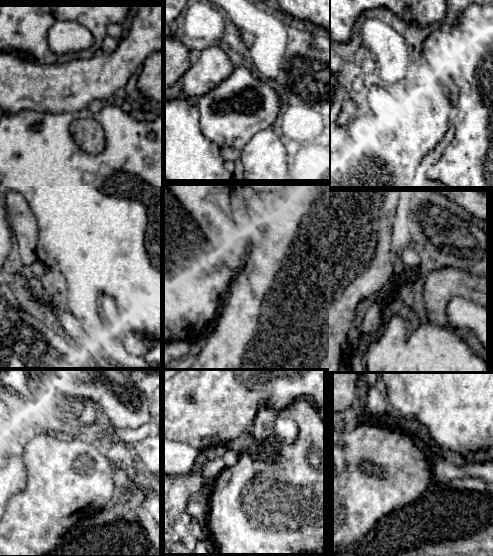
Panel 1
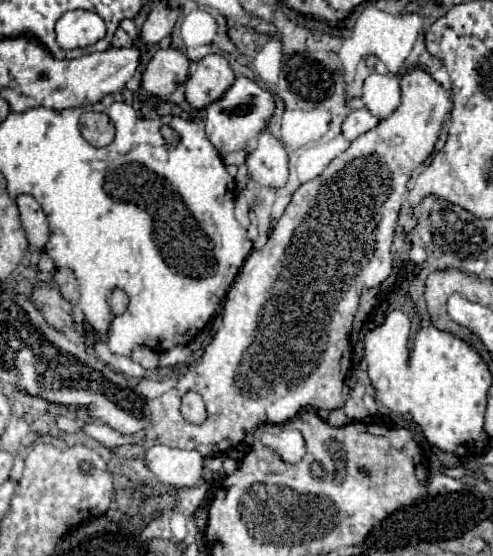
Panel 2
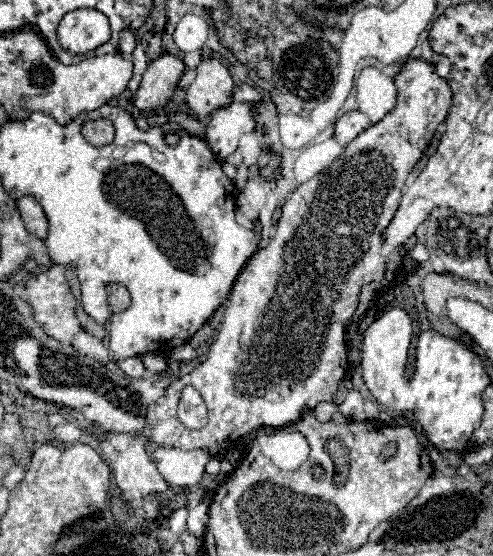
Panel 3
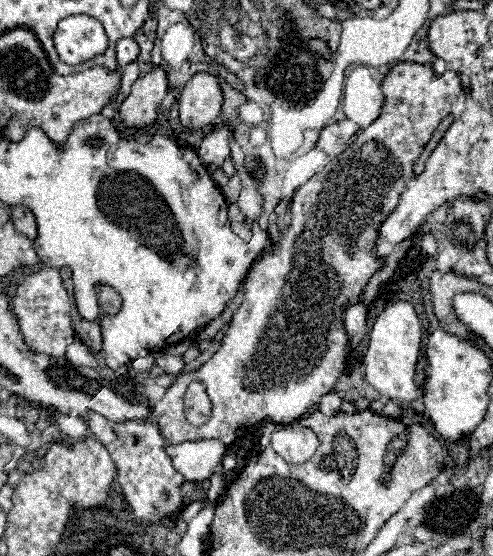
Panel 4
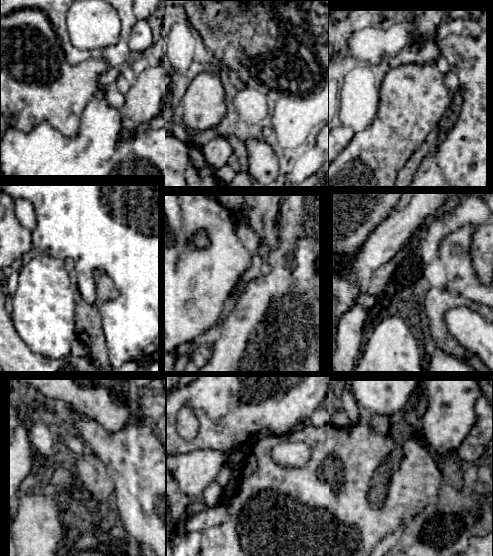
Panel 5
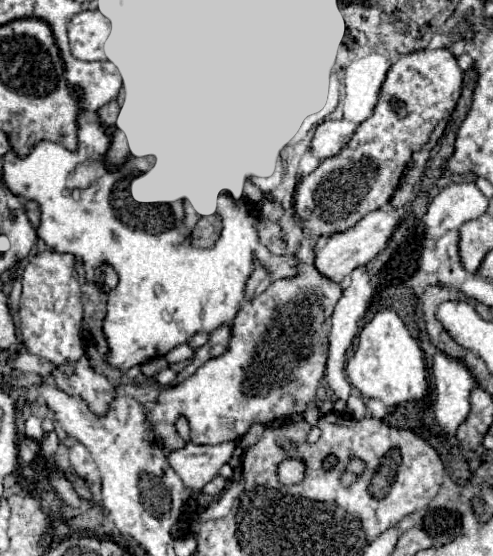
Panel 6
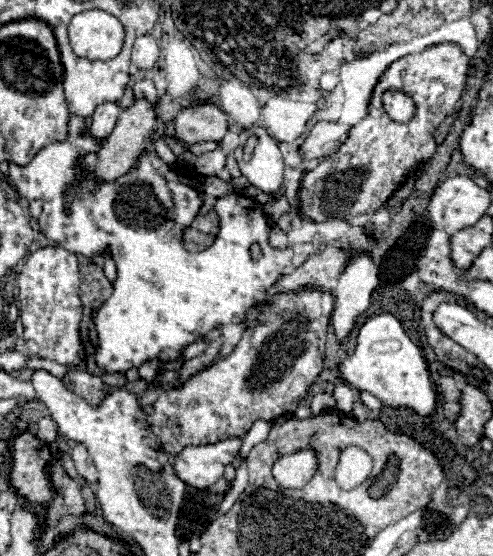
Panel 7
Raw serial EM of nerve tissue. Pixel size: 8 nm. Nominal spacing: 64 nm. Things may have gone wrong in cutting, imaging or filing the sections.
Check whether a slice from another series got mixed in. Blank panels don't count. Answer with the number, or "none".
none

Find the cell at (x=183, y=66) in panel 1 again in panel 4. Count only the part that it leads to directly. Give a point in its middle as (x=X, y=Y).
(x=141, y=108)

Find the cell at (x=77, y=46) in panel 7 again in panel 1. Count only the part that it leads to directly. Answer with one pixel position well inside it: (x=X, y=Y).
(x=65, y=38)

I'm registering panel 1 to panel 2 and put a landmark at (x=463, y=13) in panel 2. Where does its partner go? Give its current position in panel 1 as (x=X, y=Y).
(x=461, y=18)

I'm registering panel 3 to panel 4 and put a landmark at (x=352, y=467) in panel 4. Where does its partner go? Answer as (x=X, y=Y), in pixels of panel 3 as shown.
(x=344, y=473)

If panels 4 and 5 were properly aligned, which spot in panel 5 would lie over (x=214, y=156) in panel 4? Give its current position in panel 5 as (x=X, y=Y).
(x=221, y=150)

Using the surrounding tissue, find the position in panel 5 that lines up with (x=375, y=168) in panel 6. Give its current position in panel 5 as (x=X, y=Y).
(x=367, y=178)

